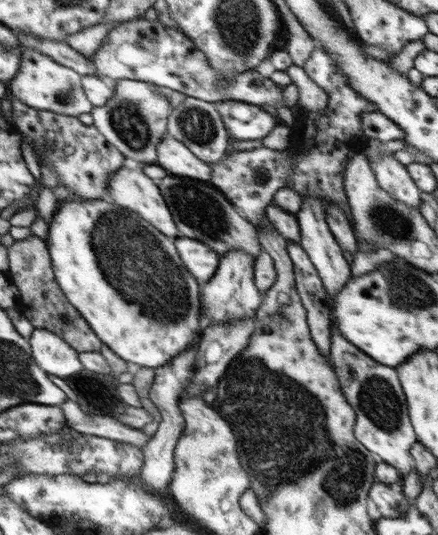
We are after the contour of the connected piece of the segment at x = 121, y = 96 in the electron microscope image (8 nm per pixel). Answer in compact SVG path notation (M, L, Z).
M122 79L116 84L116 94L107 106L95 107L92 115L96 126L113 145L117 145L125 153L125 145L137 153L139 161L157 161L159 159L159 141L165 139L167 135L167 117L171 113L171 103L167 95L163 93L164 89L154 83Z

